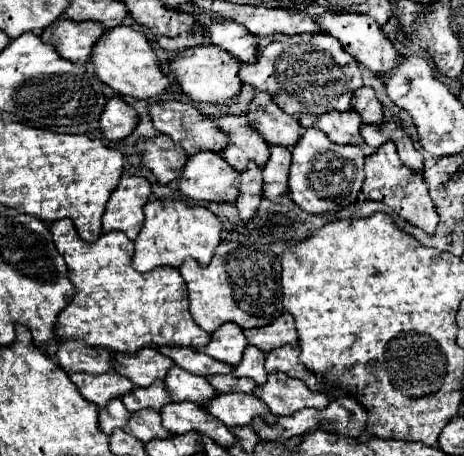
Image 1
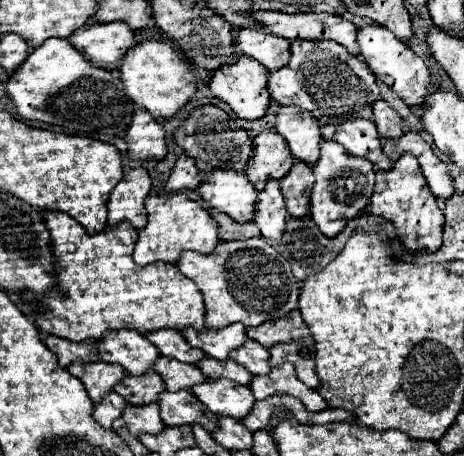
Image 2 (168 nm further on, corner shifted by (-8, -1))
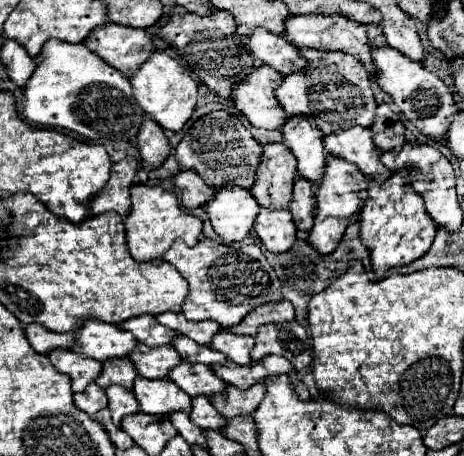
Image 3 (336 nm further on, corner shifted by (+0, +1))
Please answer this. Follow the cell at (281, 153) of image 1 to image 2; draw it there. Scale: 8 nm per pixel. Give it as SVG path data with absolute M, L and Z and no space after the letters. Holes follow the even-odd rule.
M296 160L290 168L290 172L280 180L280 190L286 200L288 214L294 218L302 218L308 214L308 200L310 200L310 190L314 184L312 168L304 164L302 160Z

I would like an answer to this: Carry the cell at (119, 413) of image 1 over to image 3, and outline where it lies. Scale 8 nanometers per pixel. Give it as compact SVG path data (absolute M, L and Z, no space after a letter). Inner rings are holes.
M94 382L92 386L88 386L88 390L84 390L84 394L74 394L74 404L86 412L88 416L94 416L98 410L106 408L108 404L108 398L104 394L102 388L98 388Z

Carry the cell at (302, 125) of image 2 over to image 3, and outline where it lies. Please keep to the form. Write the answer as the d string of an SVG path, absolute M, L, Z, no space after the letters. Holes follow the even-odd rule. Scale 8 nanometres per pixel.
M304 116L288 118L282 134L284 144L298 160L300 176L308 178L310 182L320 182L320 178L324 176L324 160L328 156L322 144L324 134L314 126L312 120Z

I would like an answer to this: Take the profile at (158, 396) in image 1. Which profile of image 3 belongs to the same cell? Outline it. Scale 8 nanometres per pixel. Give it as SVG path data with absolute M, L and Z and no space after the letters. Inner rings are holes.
M120 358L120 362L104 362L102 366L104 366L102 374L100 374L100 378L96 378L96 384L100 388L108 388L112 384L132 388L134 378L138 376L134 364L126 358Z

